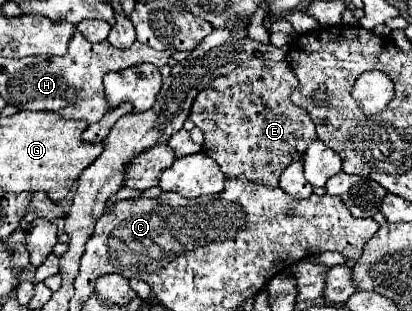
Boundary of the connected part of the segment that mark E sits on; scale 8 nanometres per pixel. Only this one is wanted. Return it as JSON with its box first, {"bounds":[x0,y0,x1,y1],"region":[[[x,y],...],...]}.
{"bounds":[190,59,316,187],"region":[[[250,59],[198,93],[190,119],[204,133],[204,153],[220,165],[226,177],[246,175],[254,183],[278,187],[280,173],[292,161],[302,159],[308,145],[316,141],[314,121],[290,101],[296,85],[286,61]]]}

